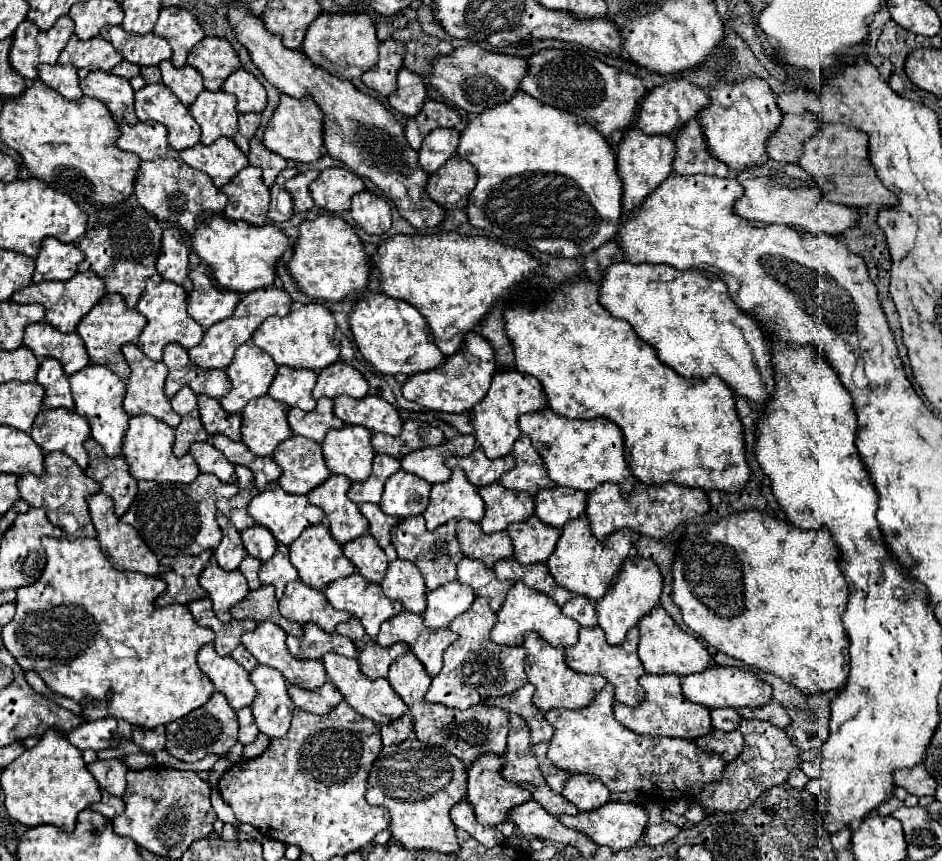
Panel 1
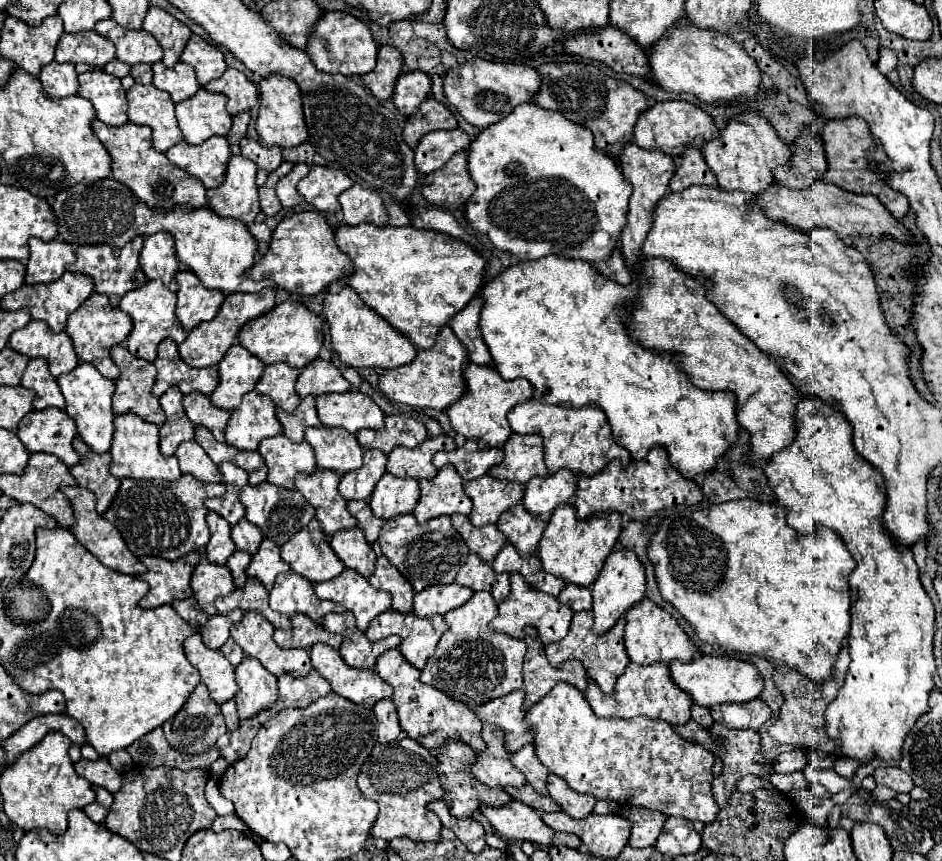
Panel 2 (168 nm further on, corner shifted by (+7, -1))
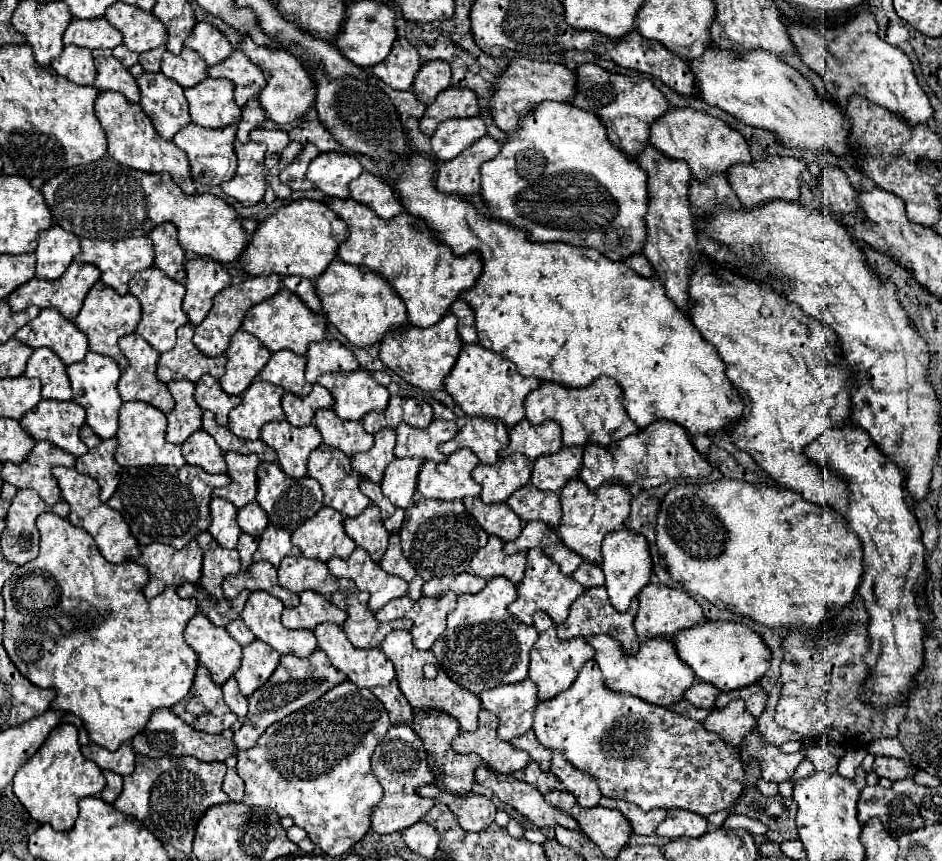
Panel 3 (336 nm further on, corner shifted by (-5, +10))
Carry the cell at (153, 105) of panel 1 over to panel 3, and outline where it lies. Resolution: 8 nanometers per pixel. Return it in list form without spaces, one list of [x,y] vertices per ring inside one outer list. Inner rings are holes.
[[[141,74],[137,78],[141,90],[141,108],[153,120],[155,130],[165,140],[173,140],[173,136],[191,124],[187,100],[183,96],[183,88],[163,76],[157,74]]]

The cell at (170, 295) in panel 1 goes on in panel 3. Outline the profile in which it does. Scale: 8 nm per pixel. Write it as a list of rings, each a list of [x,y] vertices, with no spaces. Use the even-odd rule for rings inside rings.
[[[149,268],[139,274],[135,274],[129,282],[129,292],[139,298],[141,302],[141,322],[137,326],[137,334],[143,336],[157,352],[167,352],[175,346],[175,332],[179,326],[185,326],[189,322],[187,314],[183,312],[183,296],[185,296],[185,286],[171,280],[169,276],[163,276],[159,268]]]

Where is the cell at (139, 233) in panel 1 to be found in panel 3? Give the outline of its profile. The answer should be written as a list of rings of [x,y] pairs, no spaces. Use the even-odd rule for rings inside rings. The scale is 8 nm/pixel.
[[[125,238],[117,242],[105,242],[105,240],[83,240],[81,242],[81,254],[77,256],[81,262],[95,264],[101,270],[101,280],[115,288],[119,294],[129,292],[129,280],[133,274],[147,270],[153,266],[153,244],[149,238]]]

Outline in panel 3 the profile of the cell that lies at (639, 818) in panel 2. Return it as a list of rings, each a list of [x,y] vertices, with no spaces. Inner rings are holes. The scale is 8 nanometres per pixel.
[[[601,798],[599,802],[601,806],[609,806],[609,808],[617,808],[619,812],[623,812],[627,816],[627,820],[633,826],[635,834],[643,834],[649,836],[655,832],[655,828],[665,820],[667,810],[659,808],[659,810],[651,810],[651,812],[643,812],[641,808],[635,808],[635,804],[627,804],[627,800],[611,800],[611,798]]]

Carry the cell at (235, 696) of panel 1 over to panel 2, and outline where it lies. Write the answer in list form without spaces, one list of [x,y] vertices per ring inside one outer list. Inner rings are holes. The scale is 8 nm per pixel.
[[[199,633],[187,637],[183,649],[189,663],[199,671],[201,681],[207,685],[209,695],[215,703],[221,705],[235,697],[239,689],[235,683],[235,671],[233,671],[235,667],[227,661],[227,657],[219,649],[205,647]]]

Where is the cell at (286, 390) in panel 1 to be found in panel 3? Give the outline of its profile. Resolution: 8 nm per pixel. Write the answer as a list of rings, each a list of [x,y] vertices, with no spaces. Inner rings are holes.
[[[279,350],[271,354],[271,360],[261,370],[261,380],[281,386],[295,396],[307,396],[311,384],[305,380],[305,356],[297,356],[289,350]]]

